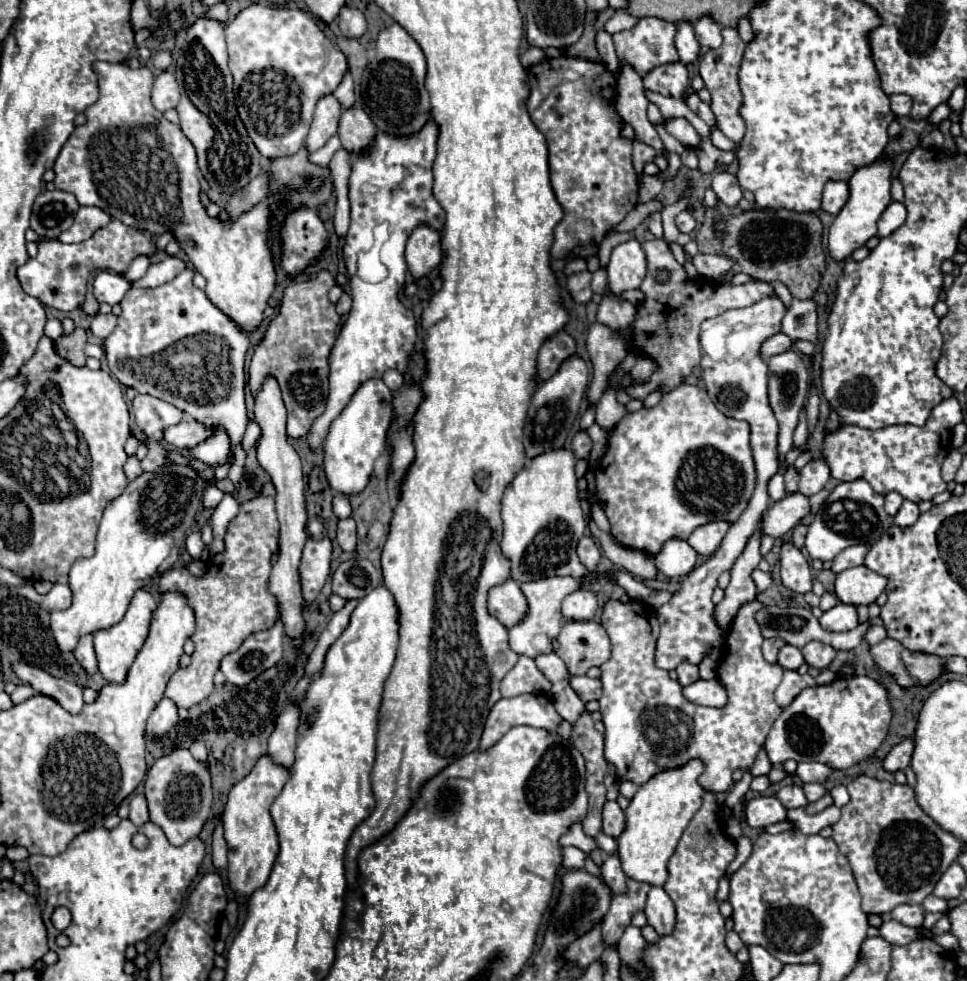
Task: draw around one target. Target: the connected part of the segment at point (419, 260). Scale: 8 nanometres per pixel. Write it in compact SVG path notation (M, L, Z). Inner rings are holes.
M417 225L409 235L405 259L413 277L425 277L441 263L441 231L429 225Z

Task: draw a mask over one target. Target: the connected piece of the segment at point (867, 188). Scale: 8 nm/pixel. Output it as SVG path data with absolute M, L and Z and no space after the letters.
M881 157L871 165L859 167L849 179L849 199L845 207L837 213L829 229L829 253L833 259L847 259L857 247L863 247L865 241L877 233L877 219L891 203L891 171L893 159Z

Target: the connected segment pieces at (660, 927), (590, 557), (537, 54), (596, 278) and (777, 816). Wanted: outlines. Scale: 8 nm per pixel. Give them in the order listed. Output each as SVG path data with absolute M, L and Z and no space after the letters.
M651 887L643 911L647 915L649 925L661 937L673 933L673 929L675 929L675 905L663 887Z
M581 537L579 545L577 545L577 557L591 573L597 569L601 553L599 553L599 549L597 549L597 545L595 545L595 541L591 537Z
M529 47L529 51L521 57L521 64L525 68L529 68L532 65L541 62L545 59L545 52L537 47Z
M599 268L594 274L591 281L593 293L603 294L607 290L607 273L604 268Z
M755 797L745 803L745 819L751 827L767 827L785 819L785 807L777 797Z

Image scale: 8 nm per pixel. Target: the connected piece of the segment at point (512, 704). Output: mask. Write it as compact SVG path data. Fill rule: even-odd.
M517 695L511 699L499 699L489 711L479 749L489 749L489 745L495 745L515 725L555 731L559 721L561 717L547 695Z

